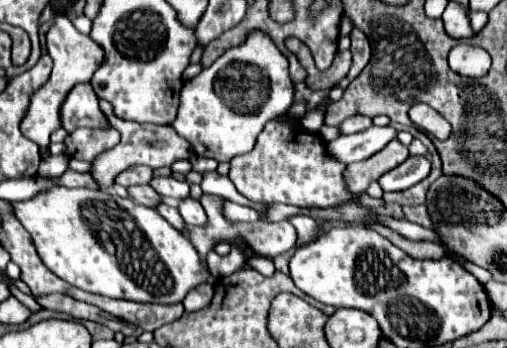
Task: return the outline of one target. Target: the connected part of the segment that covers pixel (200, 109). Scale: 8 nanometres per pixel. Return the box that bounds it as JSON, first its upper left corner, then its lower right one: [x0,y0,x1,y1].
[172,30,294,162]

